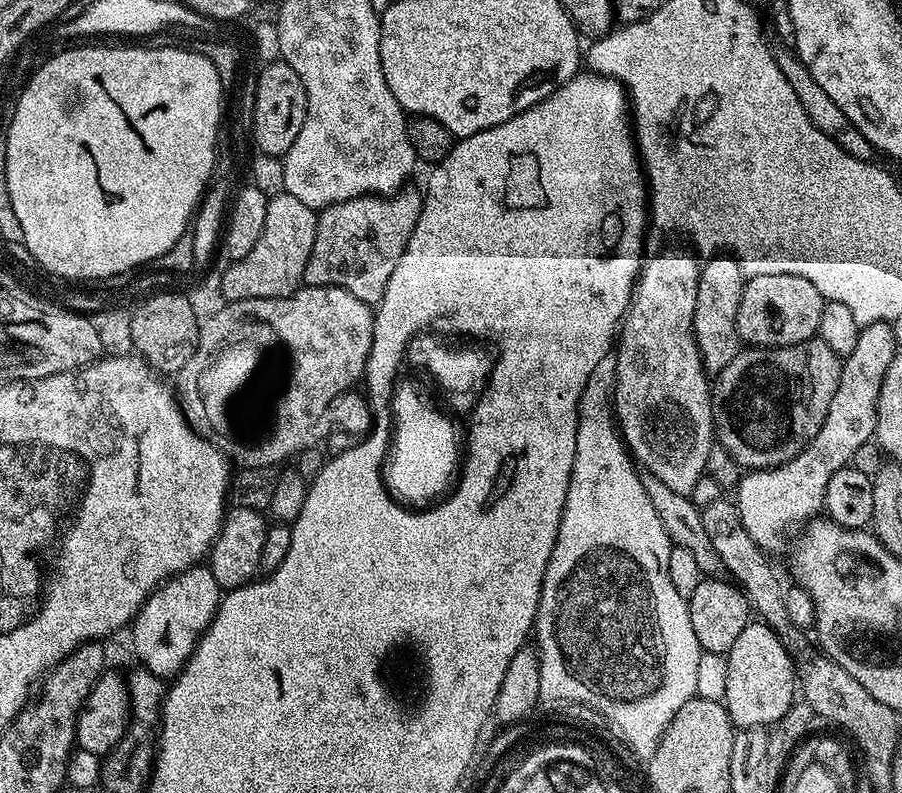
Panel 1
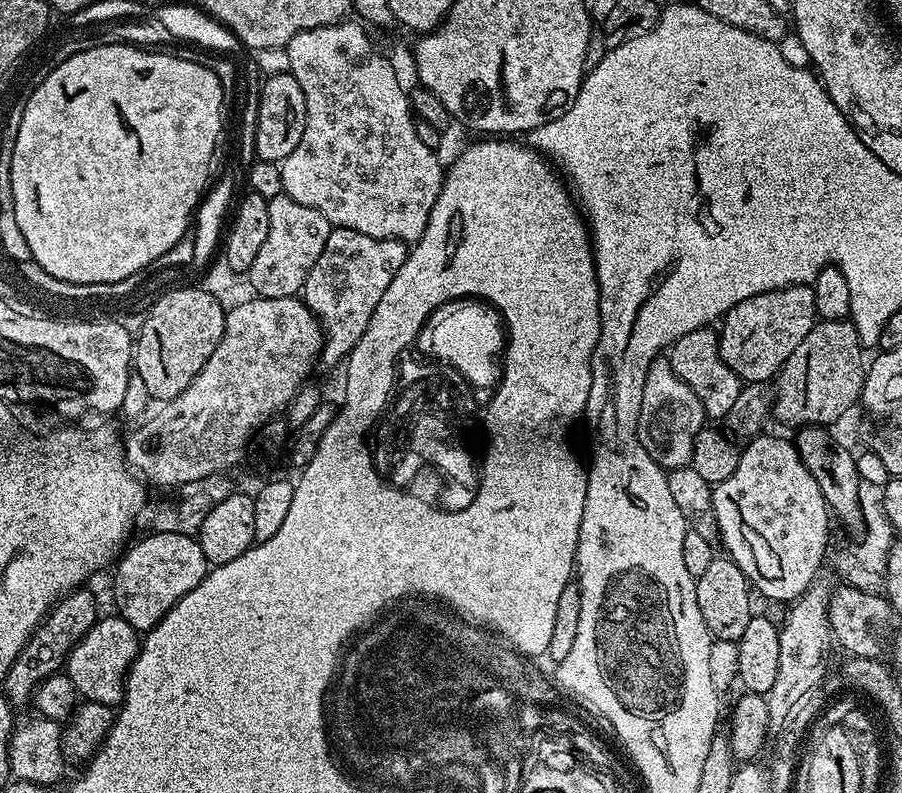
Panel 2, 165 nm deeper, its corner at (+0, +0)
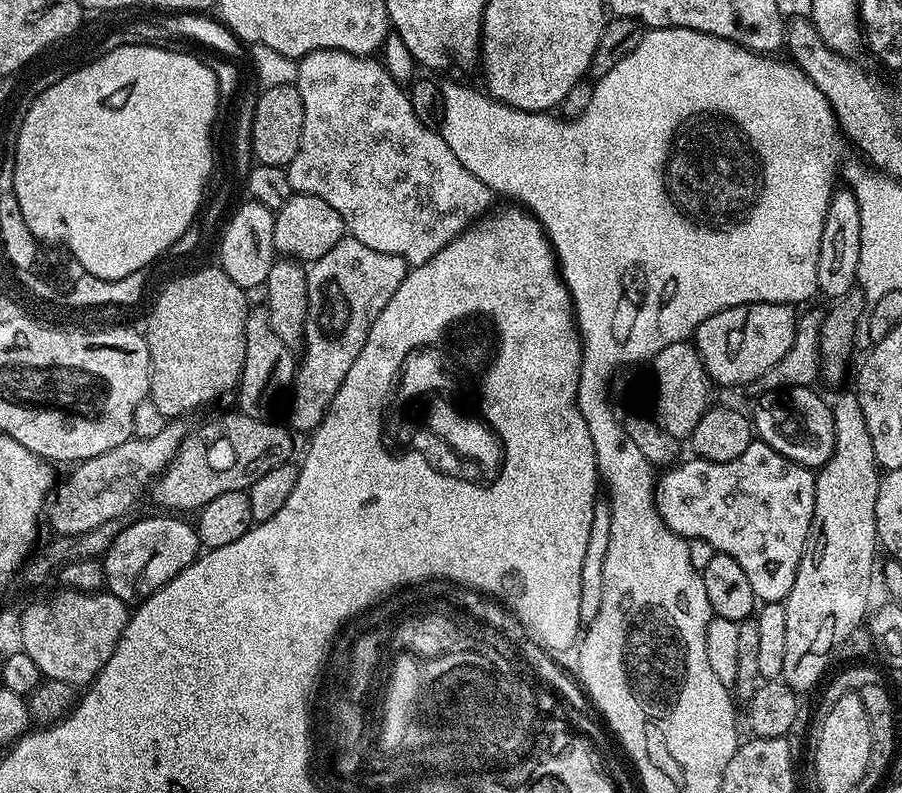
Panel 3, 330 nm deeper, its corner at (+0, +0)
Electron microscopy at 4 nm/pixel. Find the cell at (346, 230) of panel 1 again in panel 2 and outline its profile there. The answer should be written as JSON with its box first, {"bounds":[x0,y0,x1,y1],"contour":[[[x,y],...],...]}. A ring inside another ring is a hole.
{"bounds":[302,227,409,366],"contour":[[[333,227],[302,289],[304,305],[316,315],[324,330],[322,364],[340,366],[347,361],[362,334],[366,334],[366,326],[370,326],[382,294],[394,282],[394,274],[406,262],[409,251],[409,245],[403,240],[379,240],[353,228]]]}

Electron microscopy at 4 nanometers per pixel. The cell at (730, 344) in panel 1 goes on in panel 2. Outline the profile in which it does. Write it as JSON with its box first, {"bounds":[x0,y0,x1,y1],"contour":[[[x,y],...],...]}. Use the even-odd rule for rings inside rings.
{"bounds":[666,326,742,422],"contour":[[[709,326],[682,334],[682,338],[678,338],[667,349],[666,359],[674,374],[678,374],[678,378],[682,378],[682,382],[686,382],[694,394],[698,394],[698,402],[702,402],[705,417],[712,422],[723,421],[737,401],[742,381],[738,374],[734,374],[734,370],[730,370],[730,366],[726,366],[726,362],[722,362],[717,329]]]}

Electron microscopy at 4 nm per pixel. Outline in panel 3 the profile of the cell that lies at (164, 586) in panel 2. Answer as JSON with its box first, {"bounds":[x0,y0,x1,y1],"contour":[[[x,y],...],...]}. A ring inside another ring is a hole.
{"bounds":[102,514,201,606],"contour":[[[176,514],[144,516],[141,520],[125,523],[123,530],[114,538],[110,550],[102,558],[104,582],[107,591],[113,592],[119,600],[132,606],[154,594],[170,578],[174,578],[186,566],[201,555],[200,535],[187,519]]]}

